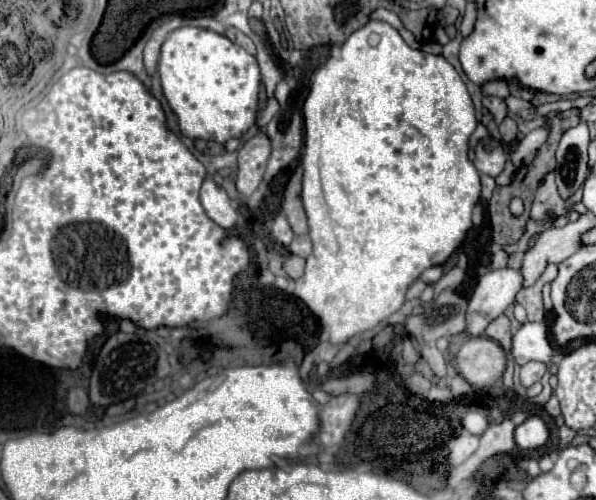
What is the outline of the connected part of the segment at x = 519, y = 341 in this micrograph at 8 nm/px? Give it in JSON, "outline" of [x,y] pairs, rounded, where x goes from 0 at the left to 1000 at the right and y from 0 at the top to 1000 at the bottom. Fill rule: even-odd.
{"outline":[[[884,642],[861,670],[861,718],[867,730],[881,730],[888,722],[918,726],[924,710],[928,694],[921,686],[921,666],[914,646]]]}

